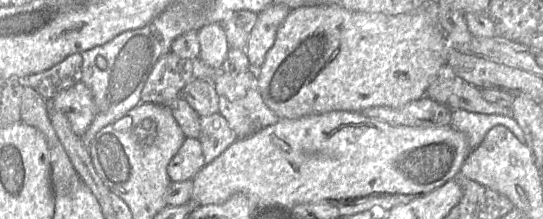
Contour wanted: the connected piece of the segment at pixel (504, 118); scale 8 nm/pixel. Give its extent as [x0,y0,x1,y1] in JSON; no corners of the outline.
[451,110,525,151]

